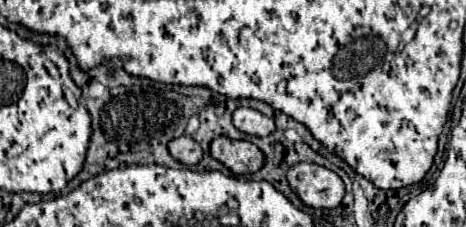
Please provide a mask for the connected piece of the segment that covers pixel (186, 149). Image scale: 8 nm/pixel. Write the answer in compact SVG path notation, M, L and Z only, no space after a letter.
M181 135L177 139L171 139L167 149L177 161L181 161L185 165L197 165L201 161L201 153L203 153L201 147L189 135Z

